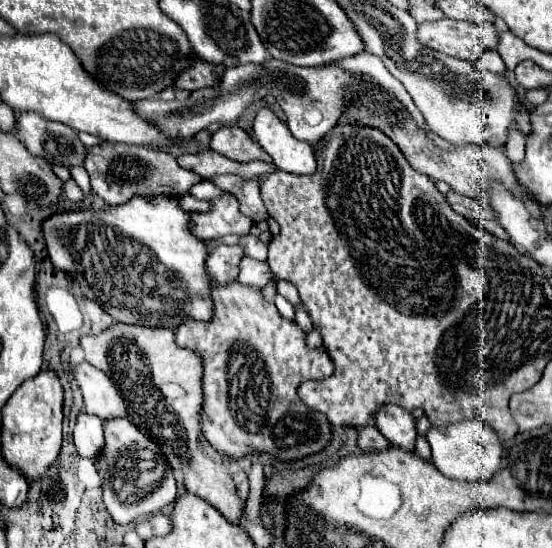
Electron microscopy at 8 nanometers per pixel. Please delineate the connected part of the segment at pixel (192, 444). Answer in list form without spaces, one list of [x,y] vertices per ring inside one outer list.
[[[119,322],[99,334],[81,336],[79,344],[85,350],[85,360],[109,374],[113,384],[117,384],[117,390],[125,396],[125,404],[129,404],[129,418],[161,446],[171,468],[181,474],[187,492],[207,500],[229,522],[237,524],[243,502],[237,496],[223,454],[201,434],[201,358],[191,350],[179,348],[173,340],[173,330]]]

